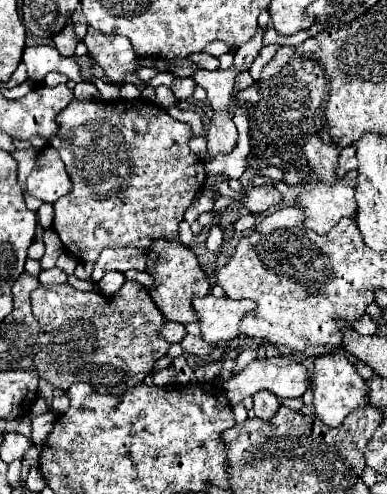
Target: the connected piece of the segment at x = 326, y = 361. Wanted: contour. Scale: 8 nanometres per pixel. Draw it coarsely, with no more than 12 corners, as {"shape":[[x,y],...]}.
{"shape":[[316,358],[316,416],[332,428],[368,406],[366,380],[348,358]]}

